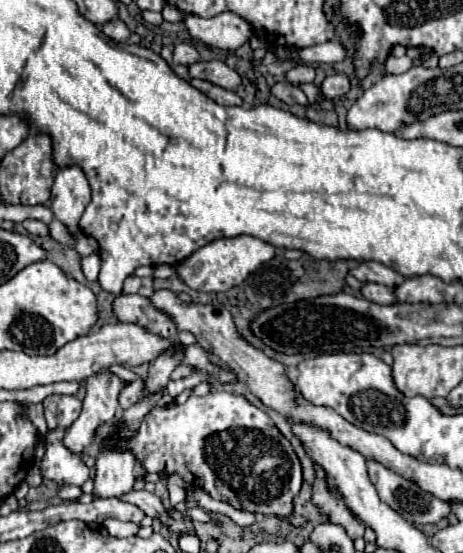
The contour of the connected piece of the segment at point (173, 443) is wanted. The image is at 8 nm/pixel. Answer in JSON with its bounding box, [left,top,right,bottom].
[96,392,302,516]

